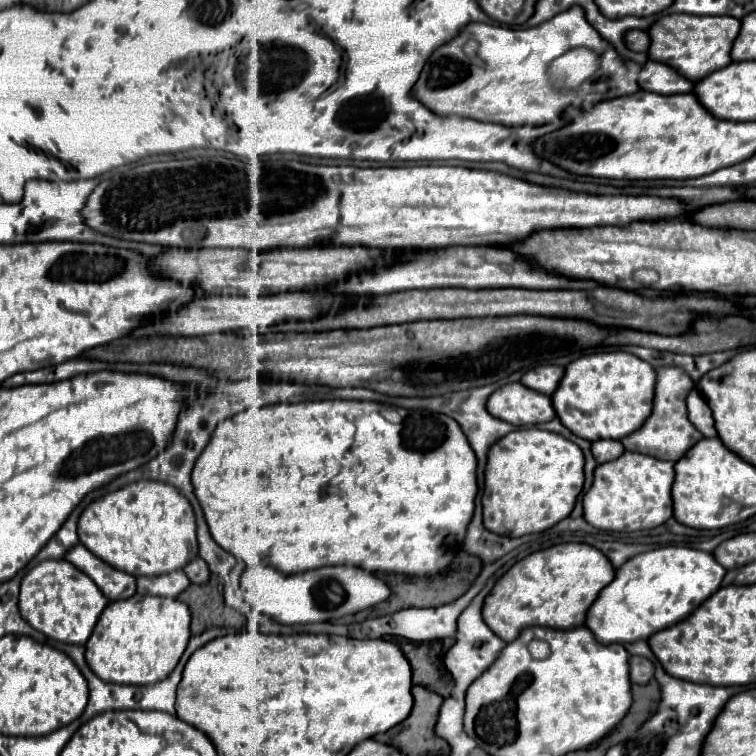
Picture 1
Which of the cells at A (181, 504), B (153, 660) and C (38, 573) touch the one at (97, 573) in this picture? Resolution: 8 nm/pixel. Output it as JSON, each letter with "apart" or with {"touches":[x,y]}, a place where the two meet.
{"A":{"touches":[105,561]},"B":{"touches":[123,598]},"C":{"touches":[88,576]}}

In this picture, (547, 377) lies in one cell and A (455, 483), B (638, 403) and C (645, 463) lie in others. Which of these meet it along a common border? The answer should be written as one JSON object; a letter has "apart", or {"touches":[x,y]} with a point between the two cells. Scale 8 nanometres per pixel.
{"A":"apart","B":{"touches":[559,382]},"C":"apart"}

